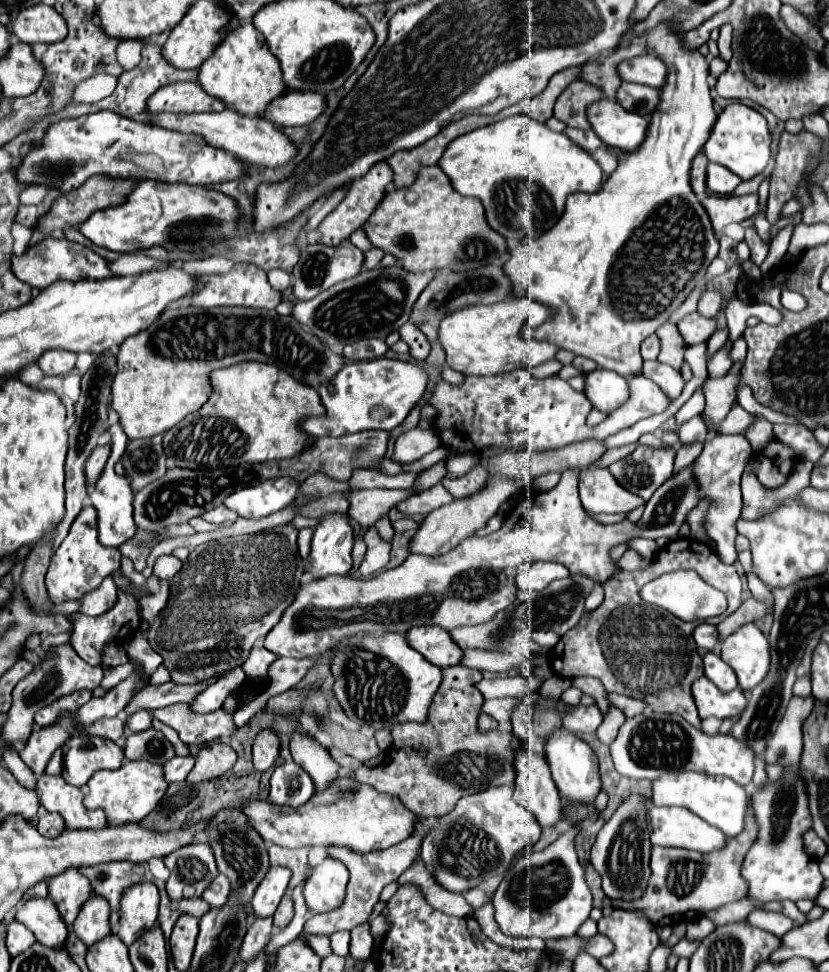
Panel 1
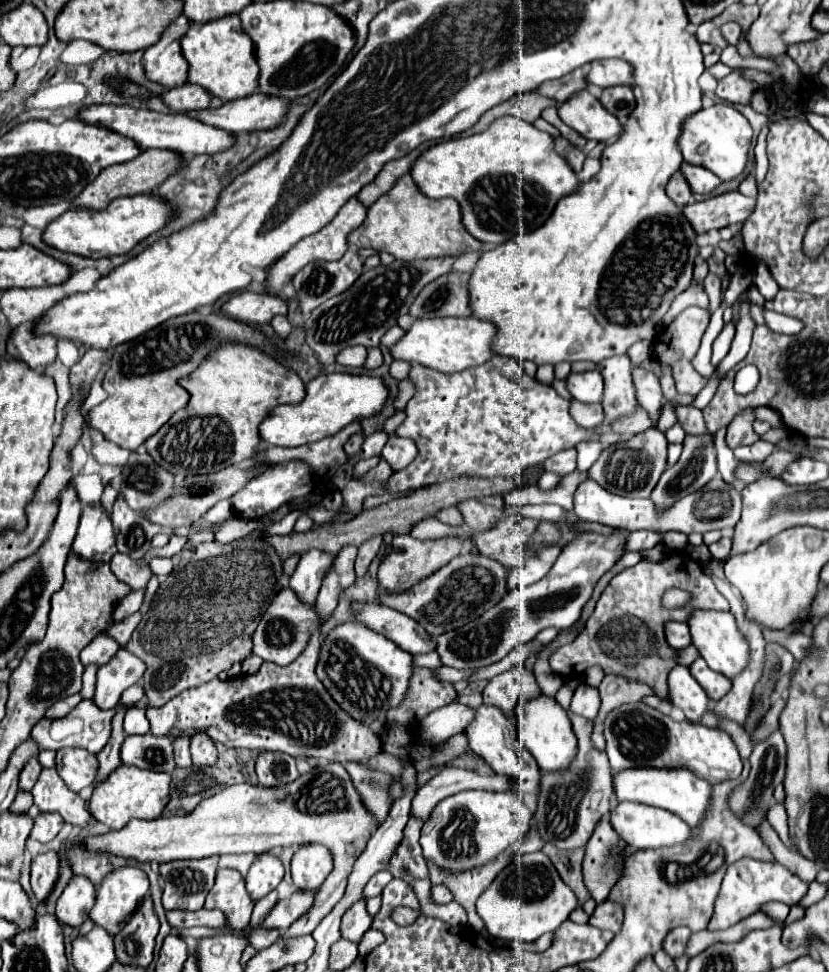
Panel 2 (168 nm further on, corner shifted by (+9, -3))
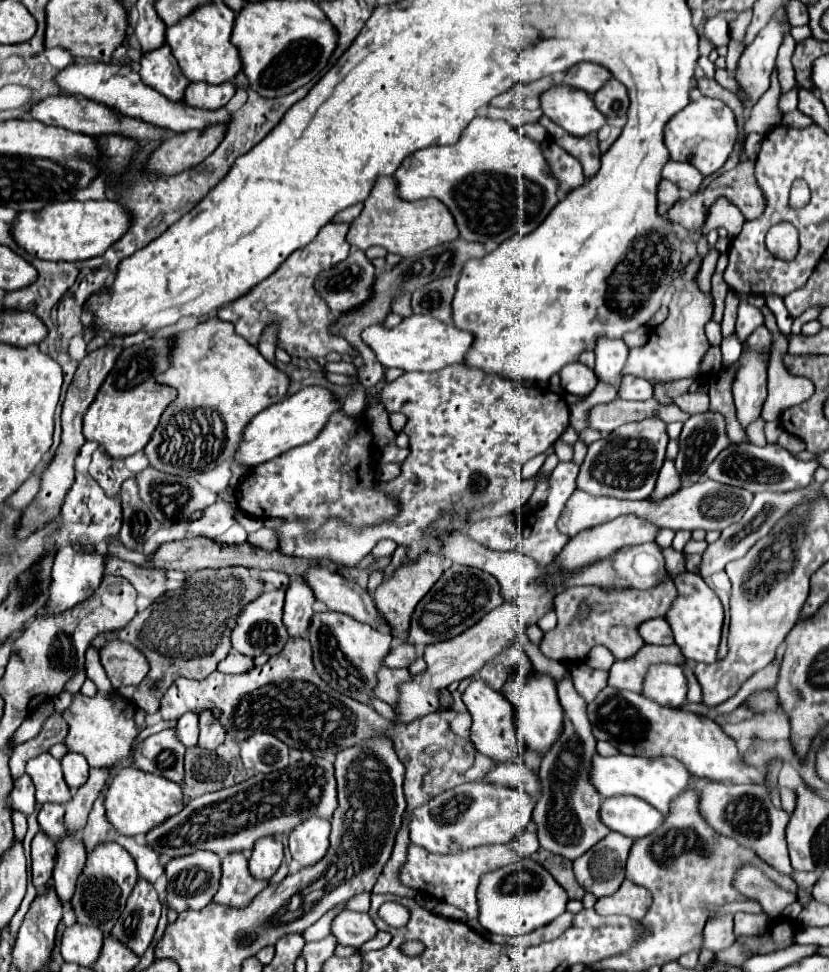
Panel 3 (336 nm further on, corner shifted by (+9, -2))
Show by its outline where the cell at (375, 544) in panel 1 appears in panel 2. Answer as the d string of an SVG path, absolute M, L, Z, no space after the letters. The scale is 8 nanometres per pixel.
M371 537L371 541L363 541L363 545L359 547L357 563L355 563L355 573L357 573L357 575L367 573L371 561L373 561L373 559L377 557L377 553L379 553L381 543L383 543L383 537Z

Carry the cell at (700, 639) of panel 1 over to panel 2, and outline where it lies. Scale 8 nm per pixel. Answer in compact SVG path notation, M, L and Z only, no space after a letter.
M677 621L667 623L665 635L667 635L667 643L675 649L685 649L685 647L691 645L691 633L689 633L687 623L677 623Z

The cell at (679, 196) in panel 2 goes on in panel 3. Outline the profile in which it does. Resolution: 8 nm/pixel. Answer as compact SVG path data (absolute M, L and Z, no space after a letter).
M661 180L657 196L659 196L659 214L665 214L679 200L679 188L669 180Z

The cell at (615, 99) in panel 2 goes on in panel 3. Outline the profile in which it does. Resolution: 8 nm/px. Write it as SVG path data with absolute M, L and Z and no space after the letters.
M611 78L609 84L603 84L603 88L597 90L593 100L605 118L623 118L627 114L627 108L629 108L627 90L615 78Z

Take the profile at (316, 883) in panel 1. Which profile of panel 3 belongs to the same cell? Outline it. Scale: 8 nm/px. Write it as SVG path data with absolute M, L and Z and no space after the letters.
M313 816L289 832L289 850L299 866L315 864L329 848L329 822Z

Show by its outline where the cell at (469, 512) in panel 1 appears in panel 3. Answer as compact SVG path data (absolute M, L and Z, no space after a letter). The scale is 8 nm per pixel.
M425 552L423 556L419 556L417 562L403 562L403 566L397 568L395 574L375 590L373 598L375 598L375 606L379 608L379 614L383 616L383 620L387 620L387 624L391 624L391 628L395 628L391 636L401 638L405 642L409 632L409 620L415 606L431 590L431 586L441 578L441 574L443 574L441 558L433 552Z

